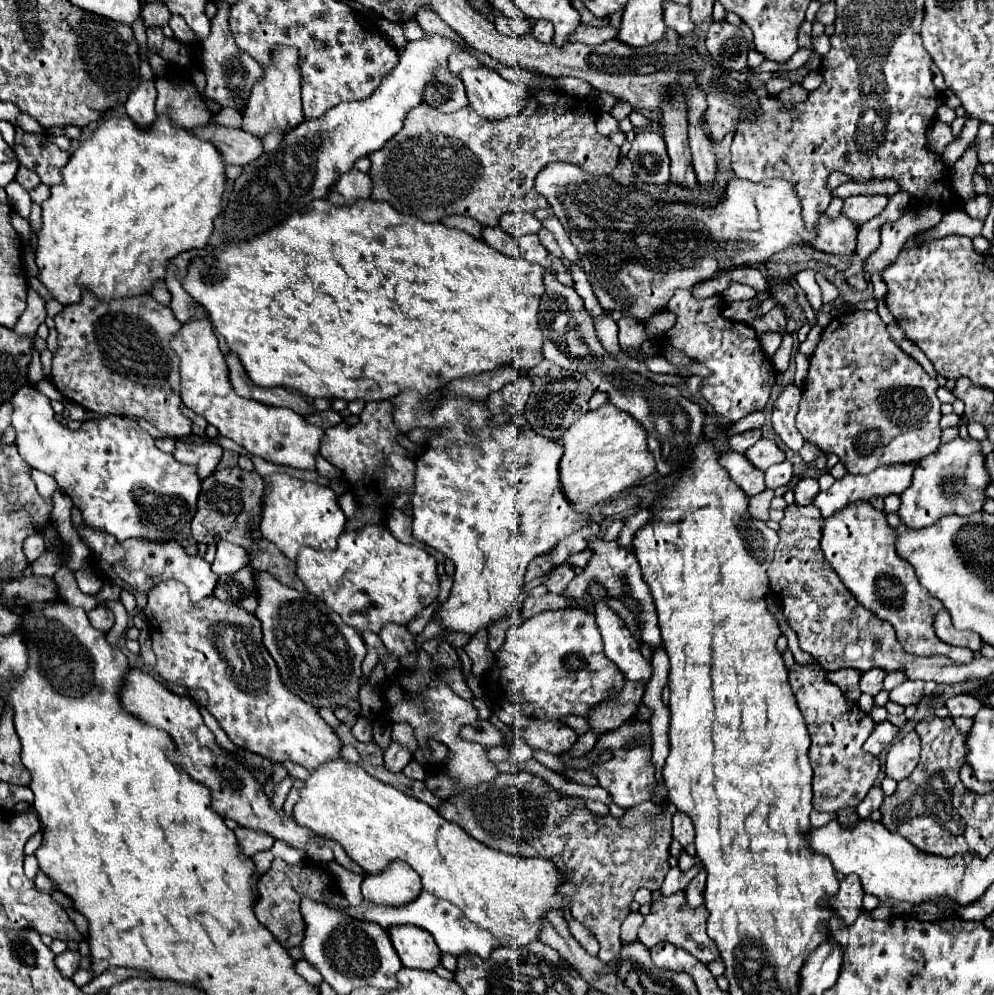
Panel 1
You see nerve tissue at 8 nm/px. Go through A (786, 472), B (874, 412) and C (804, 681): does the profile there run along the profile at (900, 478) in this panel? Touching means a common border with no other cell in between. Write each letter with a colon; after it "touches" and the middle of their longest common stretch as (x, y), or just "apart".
A: apart
B: touches (868, 472)
C: apart

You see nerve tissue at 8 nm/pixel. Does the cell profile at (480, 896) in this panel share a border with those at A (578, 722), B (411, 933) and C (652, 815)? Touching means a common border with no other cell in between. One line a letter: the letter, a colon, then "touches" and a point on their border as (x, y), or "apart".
A: apart
B: apart
C: touches (512, 854)

